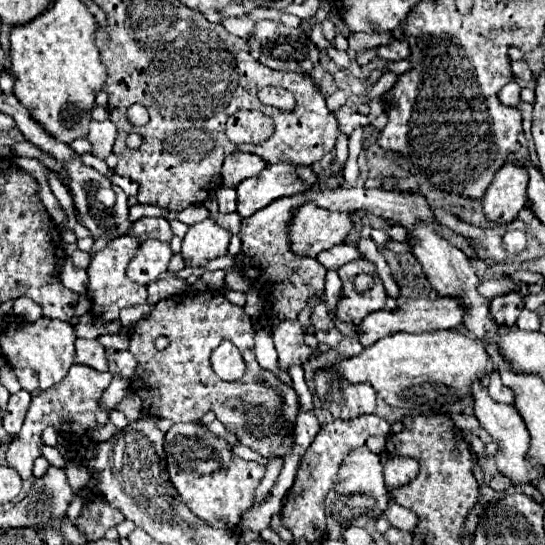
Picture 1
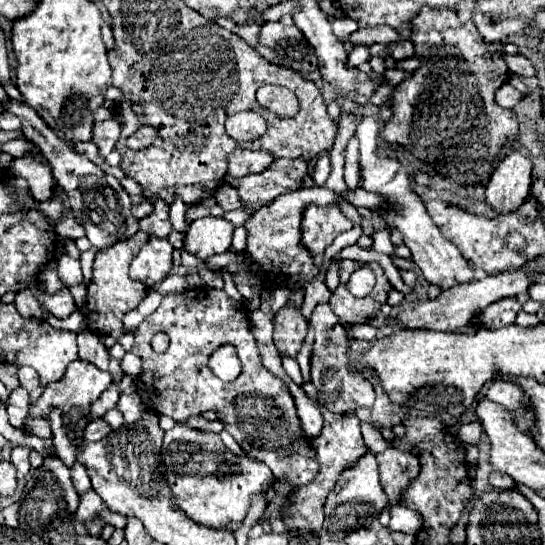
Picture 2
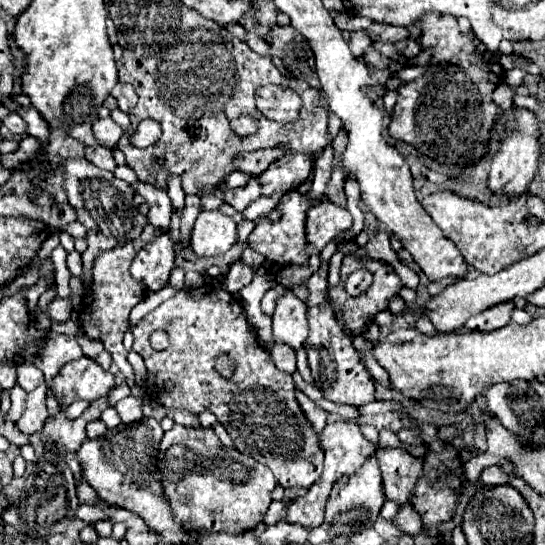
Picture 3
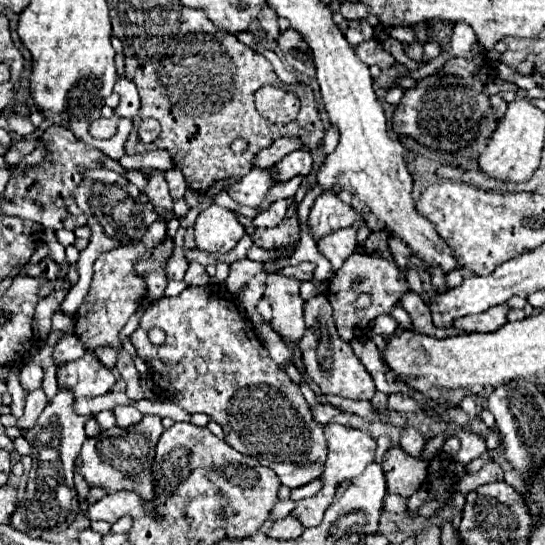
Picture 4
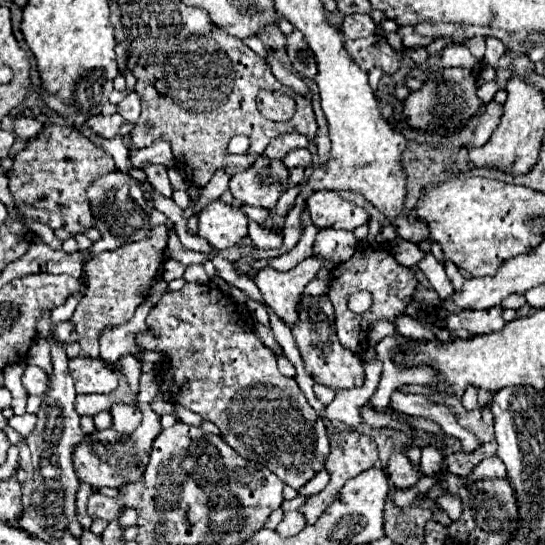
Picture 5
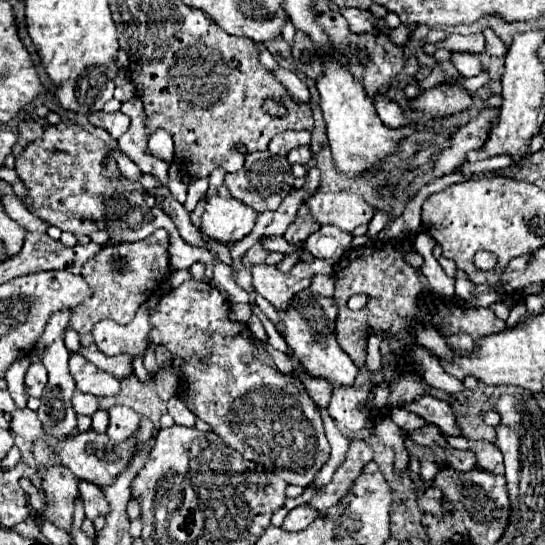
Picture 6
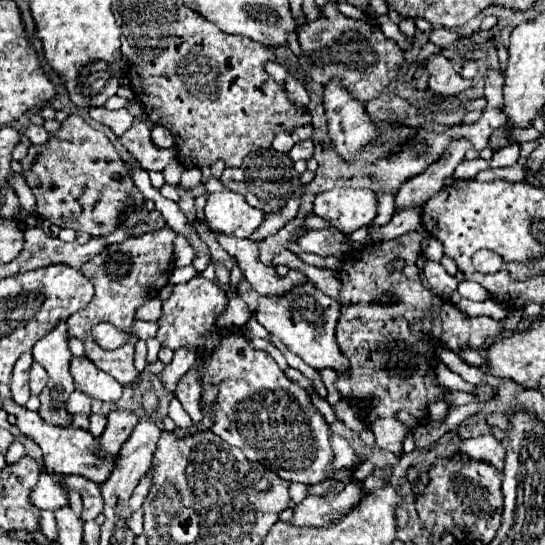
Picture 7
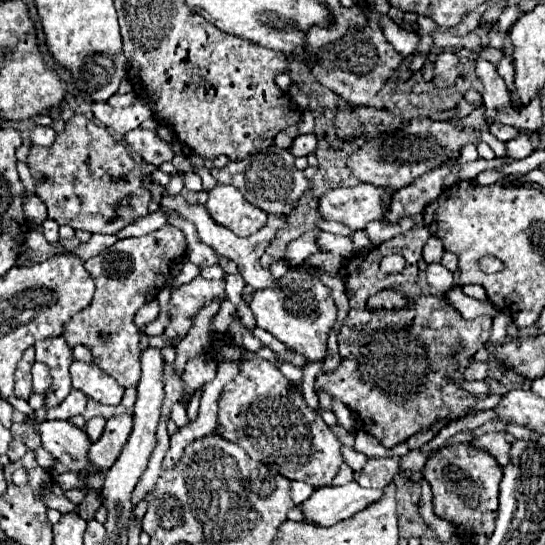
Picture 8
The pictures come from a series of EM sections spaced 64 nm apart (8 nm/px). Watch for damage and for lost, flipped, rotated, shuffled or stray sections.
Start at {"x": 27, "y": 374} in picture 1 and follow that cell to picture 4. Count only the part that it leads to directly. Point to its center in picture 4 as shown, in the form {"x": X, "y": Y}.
{"x": 31, "y": 375}

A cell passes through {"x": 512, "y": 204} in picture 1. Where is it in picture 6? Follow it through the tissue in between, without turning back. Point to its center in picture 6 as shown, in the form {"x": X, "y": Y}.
{"x": 525, "y": 94}

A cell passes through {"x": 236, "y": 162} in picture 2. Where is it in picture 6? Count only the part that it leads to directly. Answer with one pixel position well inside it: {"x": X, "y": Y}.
{"x": 282, "y": 145}

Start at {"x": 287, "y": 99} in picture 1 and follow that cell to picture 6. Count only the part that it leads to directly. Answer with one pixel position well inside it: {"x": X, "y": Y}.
{"x": 277, "y": 109}

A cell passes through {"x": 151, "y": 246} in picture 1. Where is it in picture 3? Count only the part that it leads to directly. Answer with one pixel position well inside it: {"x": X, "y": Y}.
{"x": 154, "y": 264}

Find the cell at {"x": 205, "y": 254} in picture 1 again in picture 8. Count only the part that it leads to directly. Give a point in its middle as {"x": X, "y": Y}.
{"x": 227, "y": 206}

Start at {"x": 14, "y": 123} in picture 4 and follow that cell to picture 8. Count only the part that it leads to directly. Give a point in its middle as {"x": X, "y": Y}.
{"x": 40, "y": 136}

